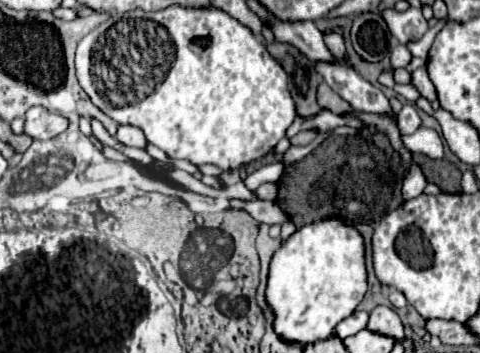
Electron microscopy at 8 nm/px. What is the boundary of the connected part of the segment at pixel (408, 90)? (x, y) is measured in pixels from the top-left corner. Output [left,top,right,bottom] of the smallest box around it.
[394,84,420,102]

